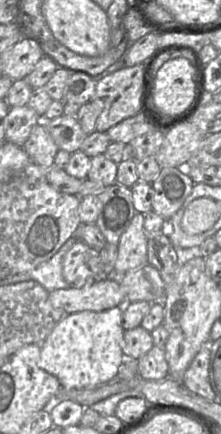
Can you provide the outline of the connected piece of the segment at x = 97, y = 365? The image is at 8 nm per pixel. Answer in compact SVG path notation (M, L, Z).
M123 307L65 315L41 343L39 366L57 377L62 389L91 388L115 378L124 361Z

